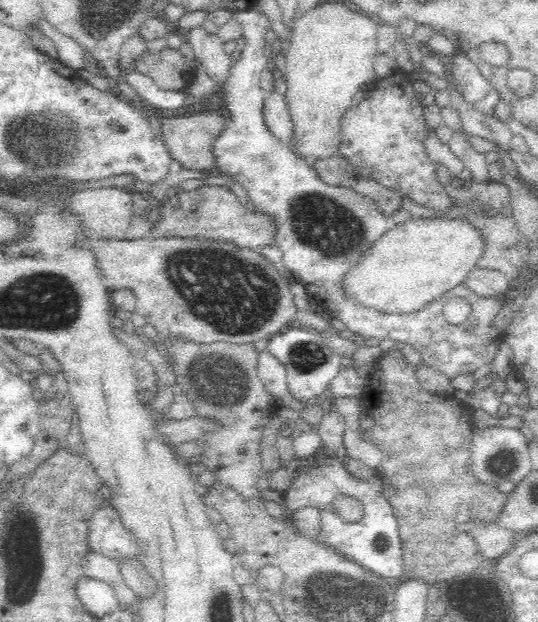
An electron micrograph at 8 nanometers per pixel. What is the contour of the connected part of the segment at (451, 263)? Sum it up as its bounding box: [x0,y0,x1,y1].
[340,219,482,313]

